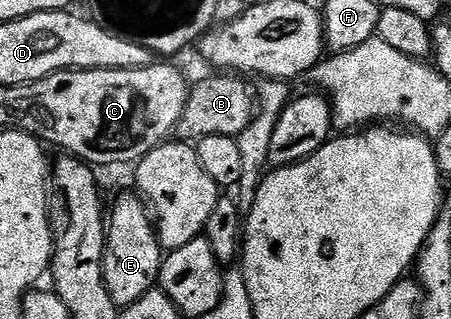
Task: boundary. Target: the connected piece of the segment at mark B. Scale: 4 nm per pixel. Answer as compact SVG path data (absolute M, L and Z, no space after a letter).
M215 75L207 77L190 86L187 91L185 111L181 111L181 119L177 133L184 142L194 143L205 139L205 135L229 135L238 139L249 127L257 112L257 97L239 75Z

